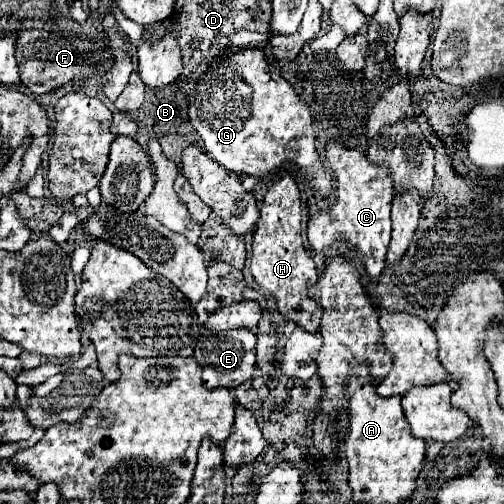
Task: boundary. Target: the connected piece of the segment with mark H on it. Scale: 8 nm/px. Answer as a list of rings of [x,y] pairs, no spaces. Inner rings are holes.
[[[284,175],[264,195],[260,207],[260,219],[252,237],[250,269],[256,283],[274,295],[276,307],[282,317],[292,319],[298,327],[302,327],[308,333],[316,333],[320,327],[322,309],[308,295],[308,285],[310,281],[318,279],[318,273],[310,251],[306,251],[302,243],[300,213],[302,209],[300,209],[298,187],[290,175]]]

